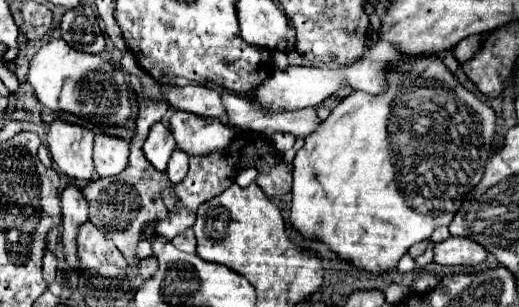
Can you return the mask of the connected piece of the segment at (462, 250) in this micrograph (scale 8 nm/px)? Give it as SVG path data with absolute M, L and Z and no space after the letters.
M448 237L446 241L434 243L434 263L438 265L478 265L486 259L484 247L470 239Z

